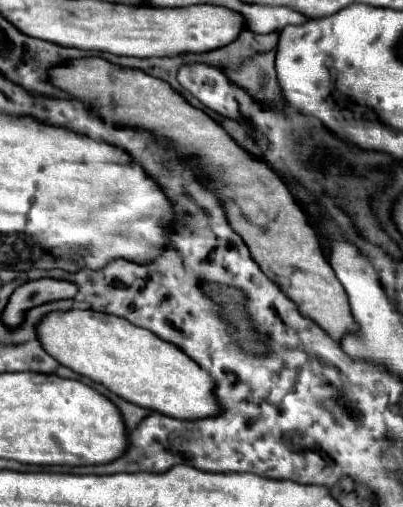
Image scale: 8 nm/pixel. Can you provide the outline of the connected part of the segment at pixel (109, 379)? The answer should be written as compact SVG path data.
M79 309L51 311L37 323L35 331L39 343L47 353L53 355L55 361L59 361L63 367L69 367L71 371L83 377L89 377L95 383L101 383L111 393L119 395L129 403L179 419L201 419L219 413L219 405L215 403L213 395L213 379L201 367L197 367L197 363L193 363L187 355L183 355L183 351L177 351L175 345L159 339L155 333L141 329L121 317Z

